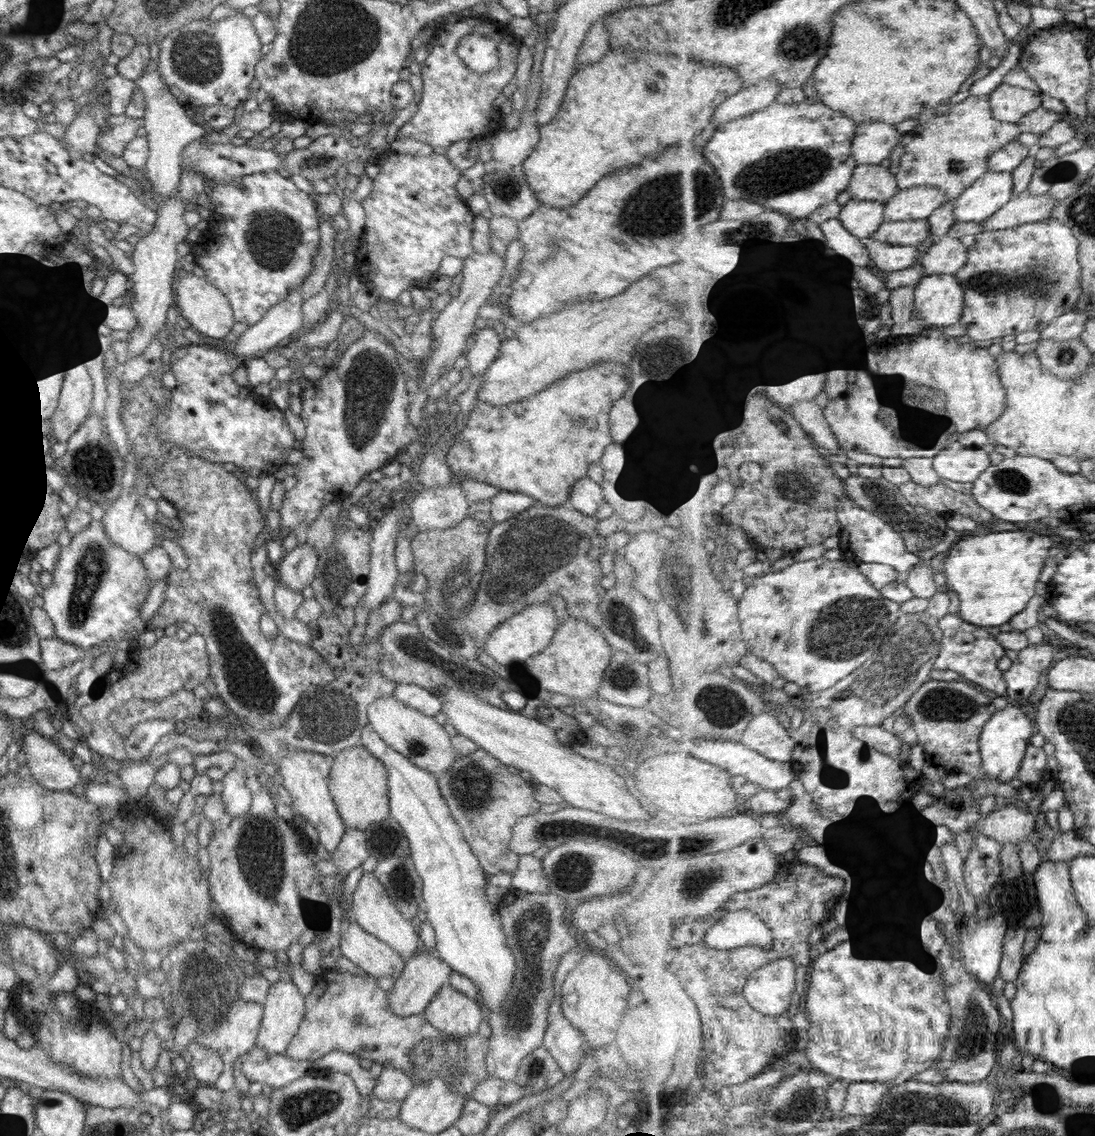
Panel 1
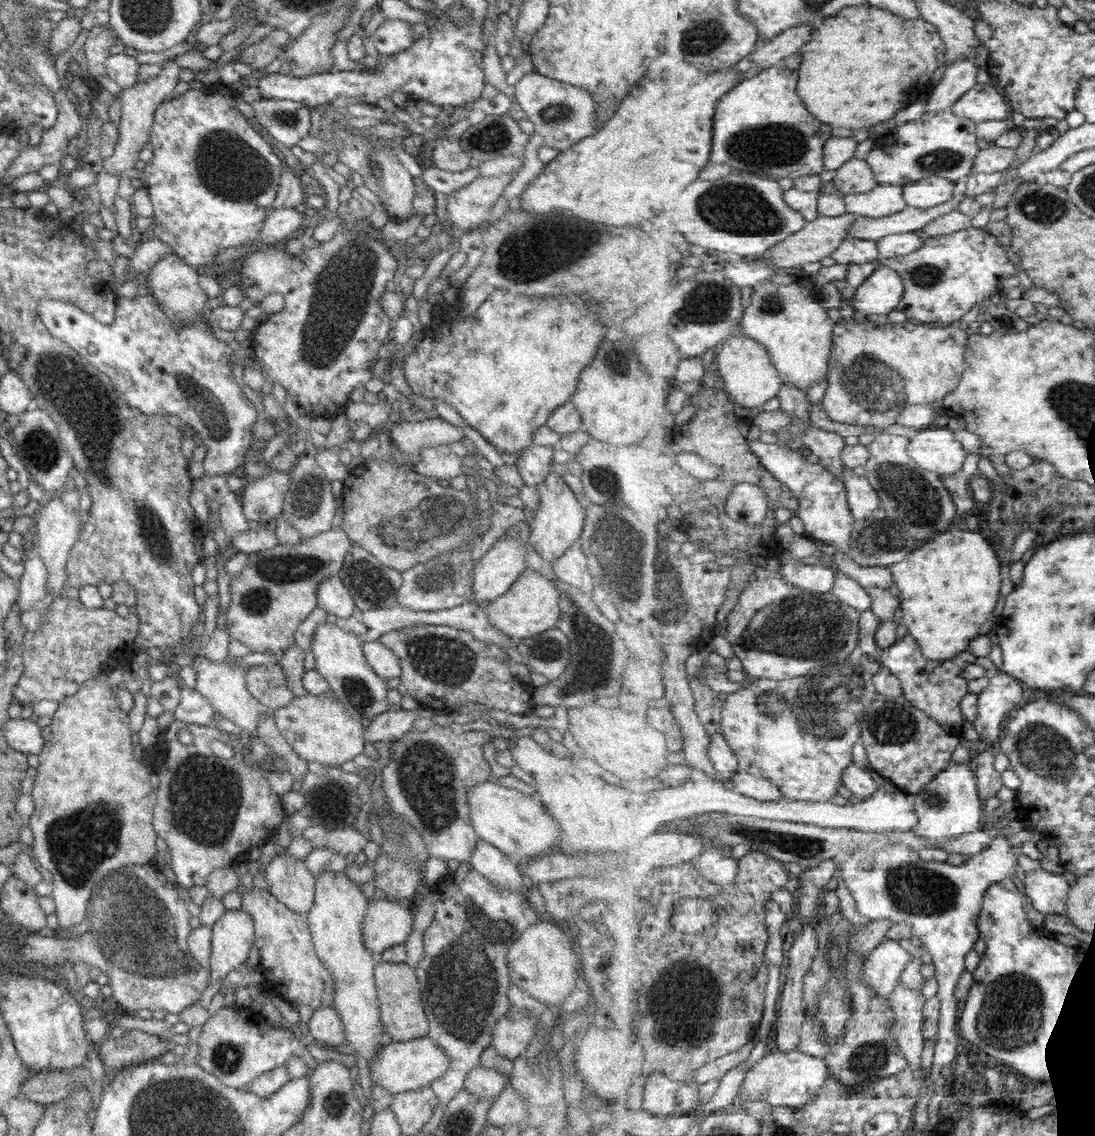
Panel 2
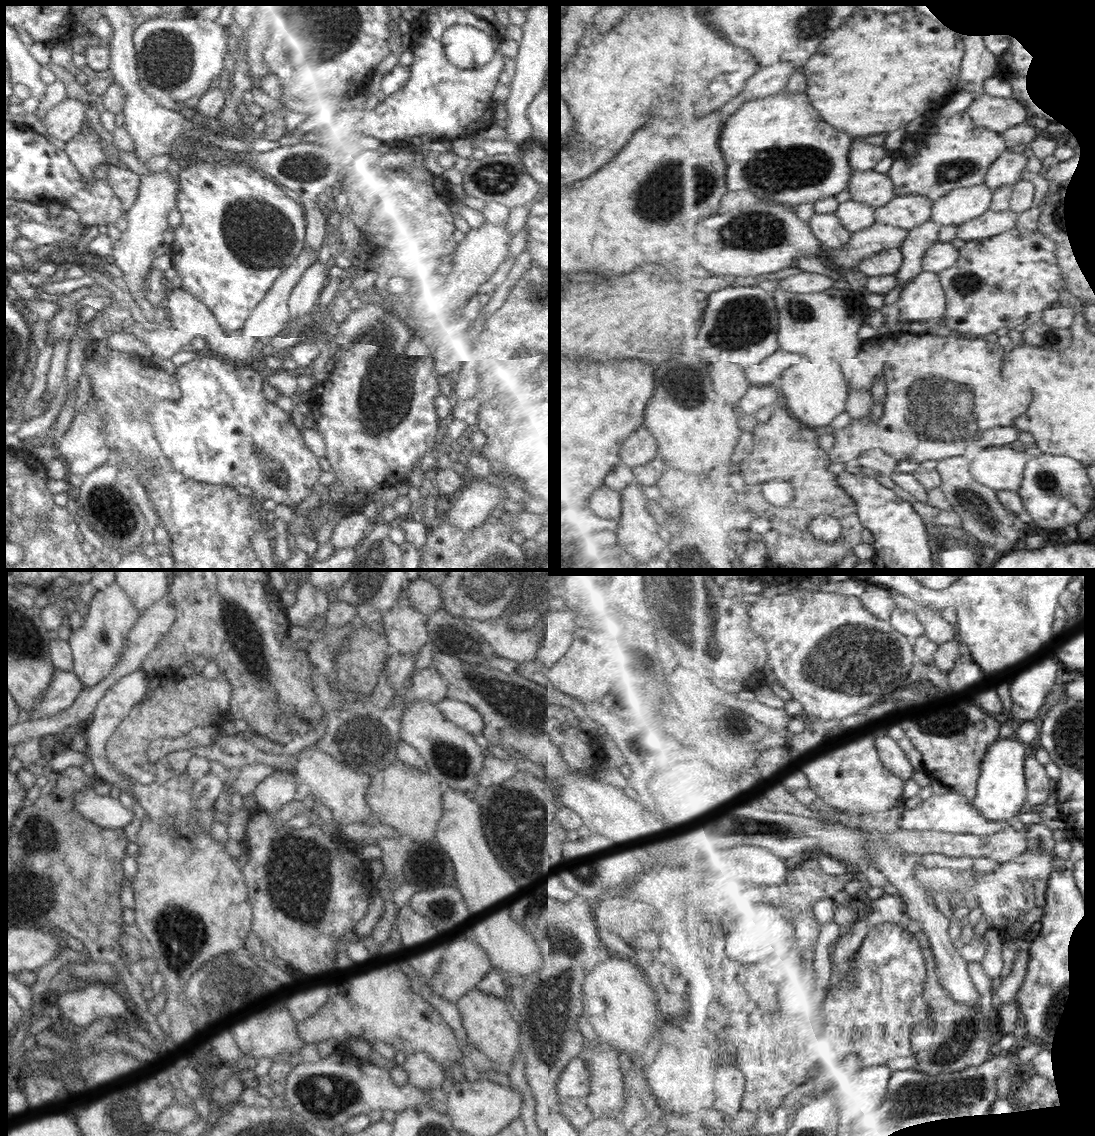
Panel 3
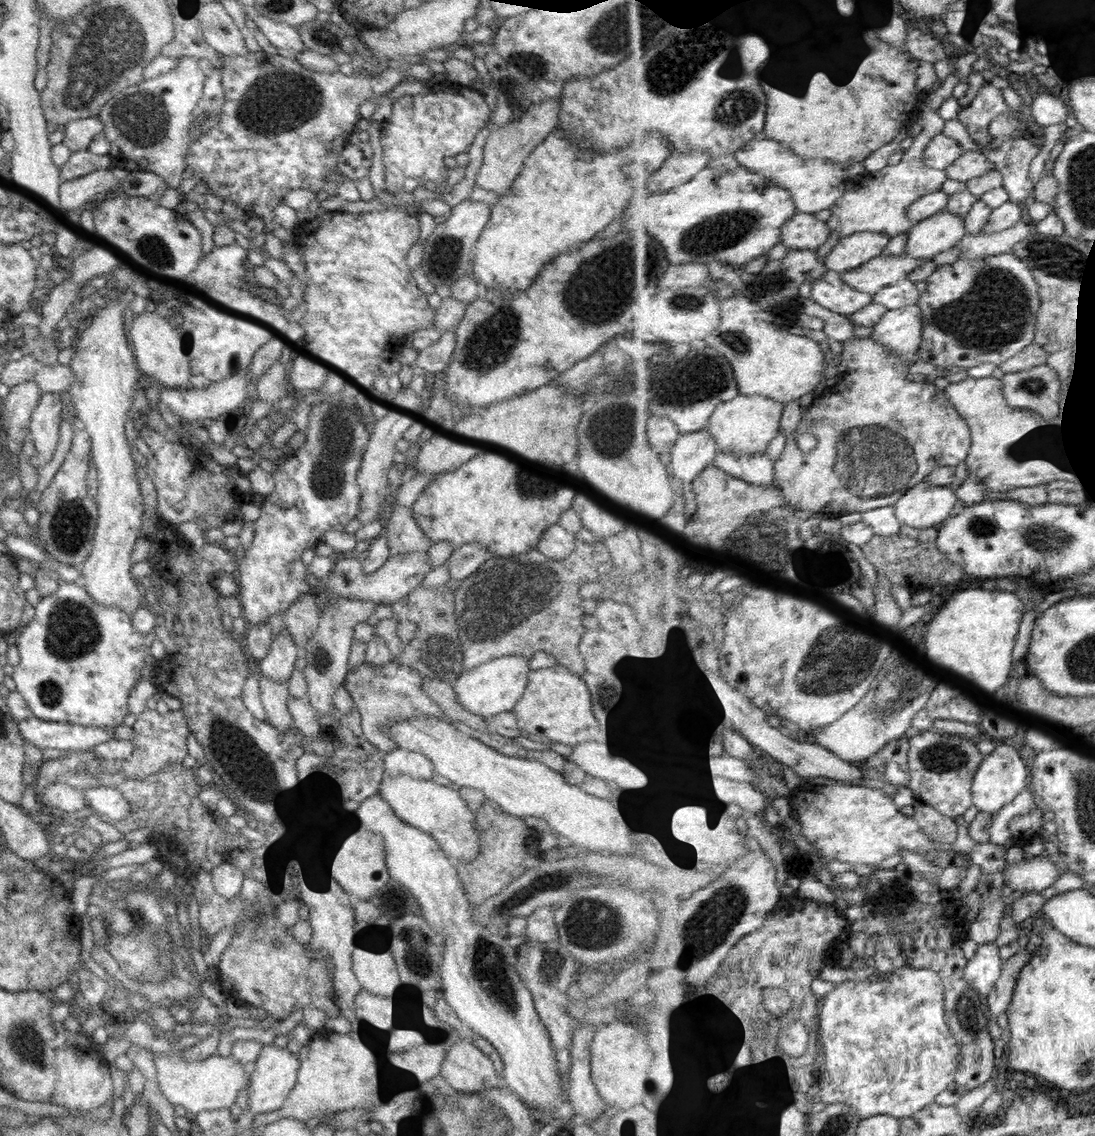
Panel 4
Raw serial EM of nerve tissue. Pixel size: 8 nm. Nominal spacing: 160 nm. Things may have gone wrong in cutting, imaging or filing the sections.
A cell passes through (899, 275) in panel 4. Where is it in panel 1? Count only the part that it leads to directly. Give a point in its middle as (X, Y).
(913, 233)

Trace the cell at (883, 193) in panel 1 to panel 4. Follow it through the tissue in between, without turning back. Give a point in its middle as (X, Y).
(803, 232)

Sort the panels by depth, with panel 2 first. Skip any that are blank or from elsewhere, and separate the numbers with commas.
2, 3, 1, 4

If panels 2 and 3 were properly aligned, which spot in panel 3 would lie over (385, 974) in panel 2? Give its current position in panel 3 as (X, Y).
(467, 1003)

